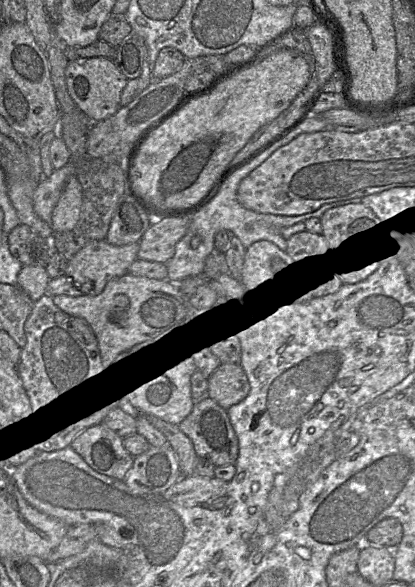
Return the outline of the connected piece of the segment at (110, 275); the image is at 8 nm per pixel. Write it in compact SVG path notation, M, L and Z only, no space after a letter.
M105 239L92 241L67 261L65 275L71 278L74 287L82 295L97 296L104 290L109 281L119 278L128 272L130 265L137 259L138 251L139 243L115 246L109 244Z

